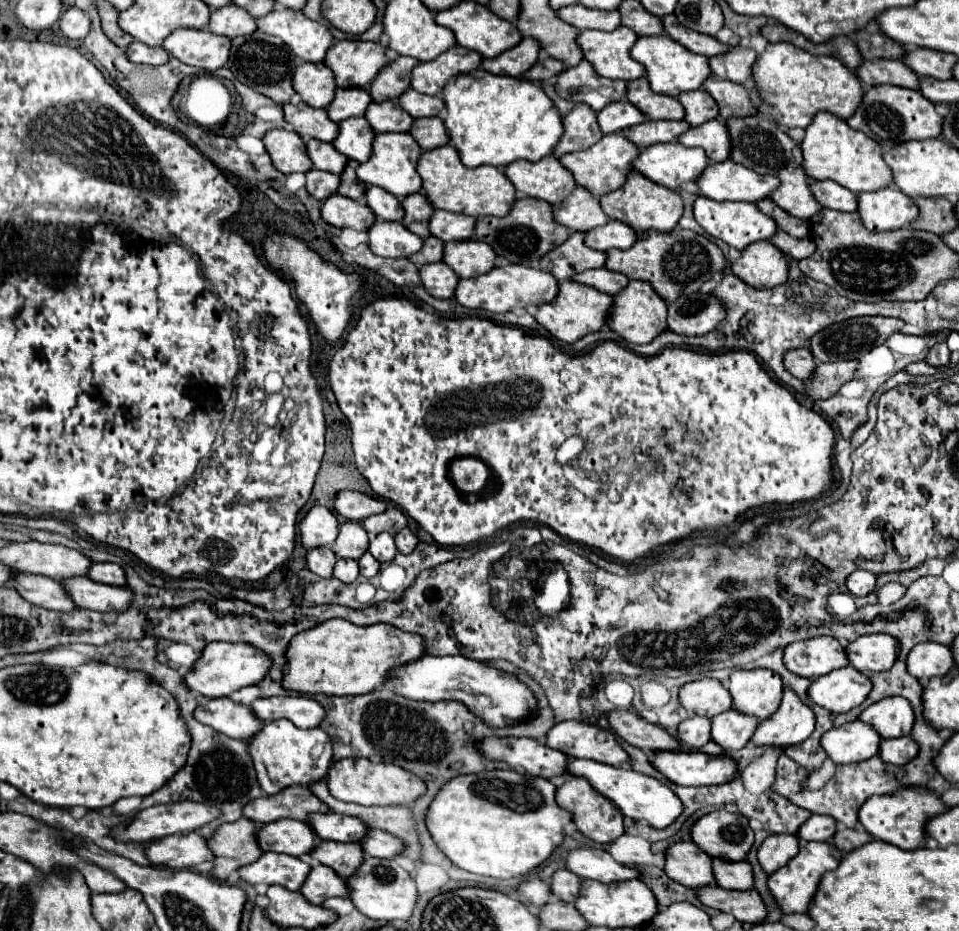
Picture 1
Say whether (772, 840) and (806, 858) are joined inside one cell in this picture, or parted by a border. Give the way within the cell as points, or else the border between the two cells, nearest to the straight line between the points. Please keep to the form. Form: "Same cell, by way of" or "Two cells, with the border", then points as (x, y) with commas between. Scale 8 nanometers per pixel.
Two cells, with the border (770, 874), (775, 873), (775, 871), (778, 871), (781, 867), (787, 865), (787, 863), (793, 857), (795, 857), (797, 853), (799, 853), (800, 842)

